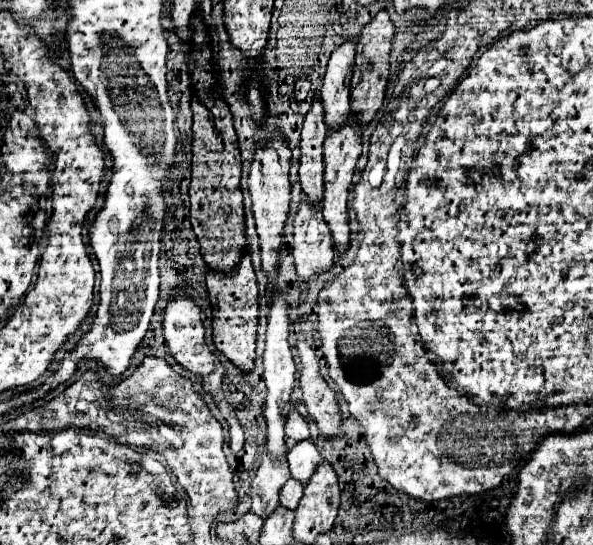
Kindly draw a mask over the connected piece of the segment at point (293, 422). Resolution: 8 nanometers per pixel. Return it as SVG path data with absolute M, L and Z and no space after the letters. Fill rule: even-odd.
M292 411L290 415L288 415L288 421L286 421L286 445L288 445L288 449L292 449L296 443L300 443L300 441L304 441L304 439L310 439L310 431L308 431L308 423L306 423L306 419L300 415L300 413L296 413L296 411Z

